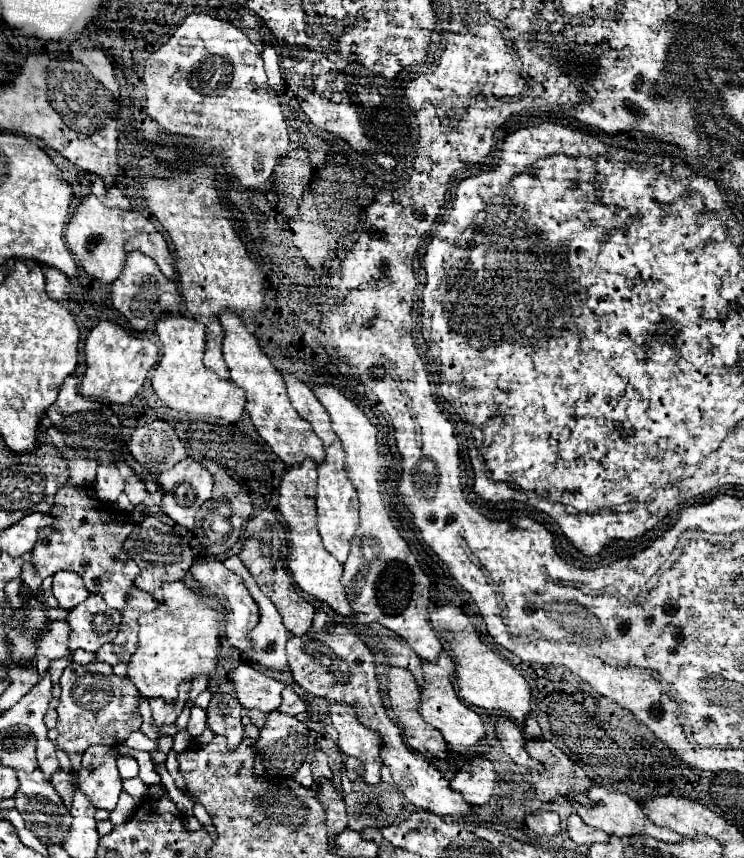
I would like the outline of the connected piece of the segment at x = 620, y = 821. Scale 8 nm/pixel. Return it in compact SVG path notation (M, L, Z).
M591 786L589 788L589 798L593 802L591 808L585 808L583 804L577 804L577 800L573 800L571 796L567 796L567 802L575 808L575 812L581 816L581 820L597 830L603 830L607 834L613 836L633 836L633 834L649 834L661 842L679 842L679 834L669 830L669 828L661 828L657 824L653 824L641 810L641 806L631 800L627 794L617 792L617 790L609 790L609 788L601 788L601 786Z

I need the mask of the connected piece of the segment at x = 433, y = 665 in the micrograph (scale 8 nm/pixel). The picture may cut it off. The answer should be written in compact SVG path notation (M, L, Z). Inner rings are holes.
M441 652L437 656L437 662L421 660L421 668L423 668L423 676L425 676L425 682L421 684L421 704L419 704L423 720L433 724L443 734L445 742L453 750L467 750L467 748L475 746L475 742L481 742L483 734L485 734L485 726L483 726L479 714L473 712L469 706L465 706L457 698L453 684L451 684L455 662L445 652Z

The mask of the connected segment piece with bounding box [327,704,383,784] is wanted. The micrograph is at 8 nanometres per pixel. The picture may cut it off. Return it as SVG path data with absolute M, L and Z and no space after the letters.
M331 704L327 714L339 734L339 750L347 756L361 760L363 780L367 784L379 784L383 764L379 758L381 738L369 728L365 728L345 704Z

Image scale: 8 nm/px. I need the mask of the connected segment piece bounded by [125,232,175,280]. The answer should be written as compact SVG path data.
M159 232L153 234L139 234L133 236L125 242L125 252L131 250L139 250L145 256L153 258L153 262L159 266L159 270L169 278L175 280L175 268L173 268L173 254L169 252L169 246L165 242L165 238Z

